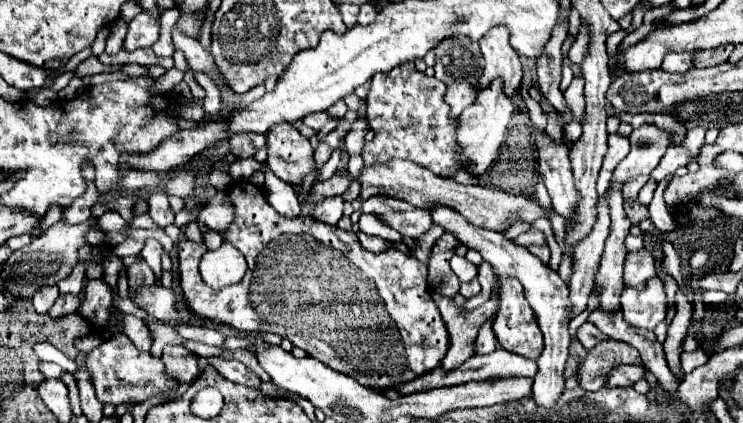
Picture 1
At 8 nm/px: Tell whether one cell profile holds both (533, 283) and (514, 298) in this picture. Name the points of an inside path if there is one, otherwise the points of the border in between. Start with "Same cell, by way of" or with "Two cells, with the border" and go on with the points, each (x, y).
Two cells, with the border (500, 280), (514, 278), (524, 288), (524, 295), (532, 311), (534, 311), (544, 340), (542, 354), (536, 360)

